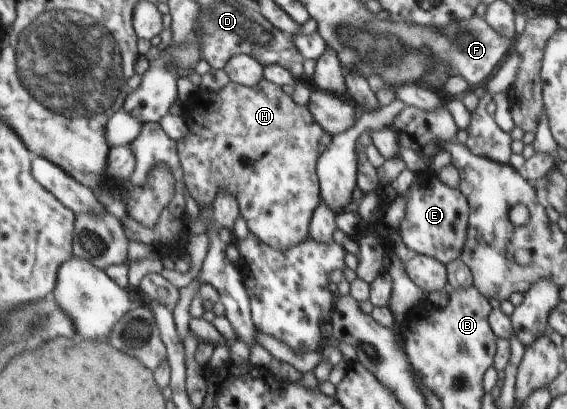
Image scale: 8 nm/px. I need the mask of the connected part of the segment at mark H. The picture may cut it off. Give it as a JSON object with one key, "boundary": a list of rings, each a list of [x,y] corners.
{"boundary":[[[266,79],[253,87],[230,81],[222,90],[200,89],[191,94],[182,103],[182,117],[188,134],[177,141],[177,151],[185,186],[200,207],[212,207],[219,190],[227,190],[236,197],[249,232],[264,244],[285,251],[310,238],[309,224],[321,201],[316,163],[332,142],[332,135],[314,120],[306,105],[294,103],[281,86]]]}

